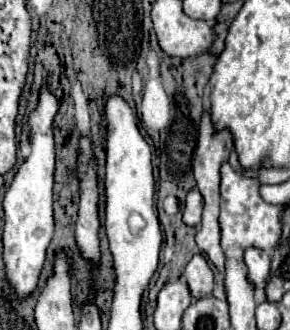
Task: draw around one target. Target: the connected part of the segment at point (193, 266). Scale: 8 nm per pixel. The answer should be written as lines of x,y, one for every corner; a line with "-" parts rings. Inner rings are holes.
195,255
187,263
187,267
183,271
183,279
195,299
203,299
203,297
211,295
211,291
213,291
213,271
203,255

